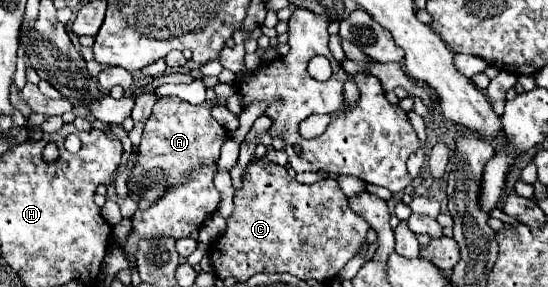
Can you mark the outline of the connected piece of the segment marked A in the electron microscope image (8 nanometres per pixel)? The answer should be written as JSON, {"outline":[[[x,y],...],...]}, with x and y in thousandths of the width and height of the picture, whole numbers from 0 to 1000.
{"outline":[[[294,338],[265,429],[250,568],[232,624],[239,693],[286,700],[301,659],[334,638],[356,575],[389,575],[400,554],[400,519],[414,484],[414,456],[385,408],[385,366],[349,366],[327,338]]]}

